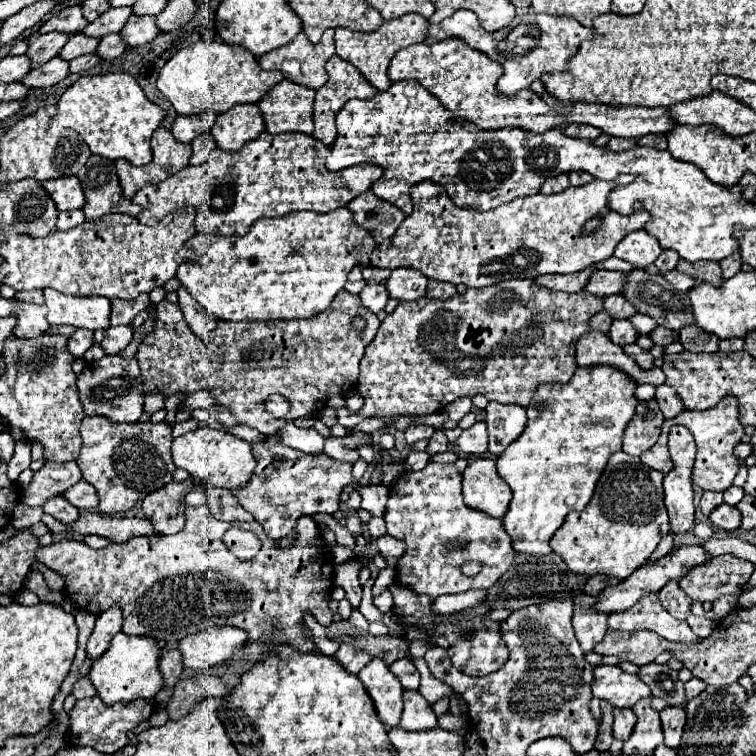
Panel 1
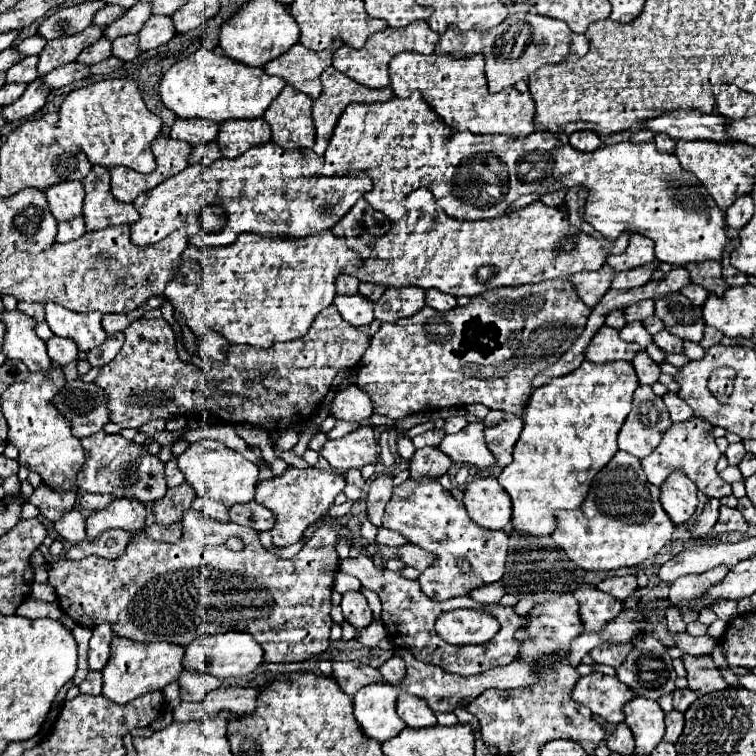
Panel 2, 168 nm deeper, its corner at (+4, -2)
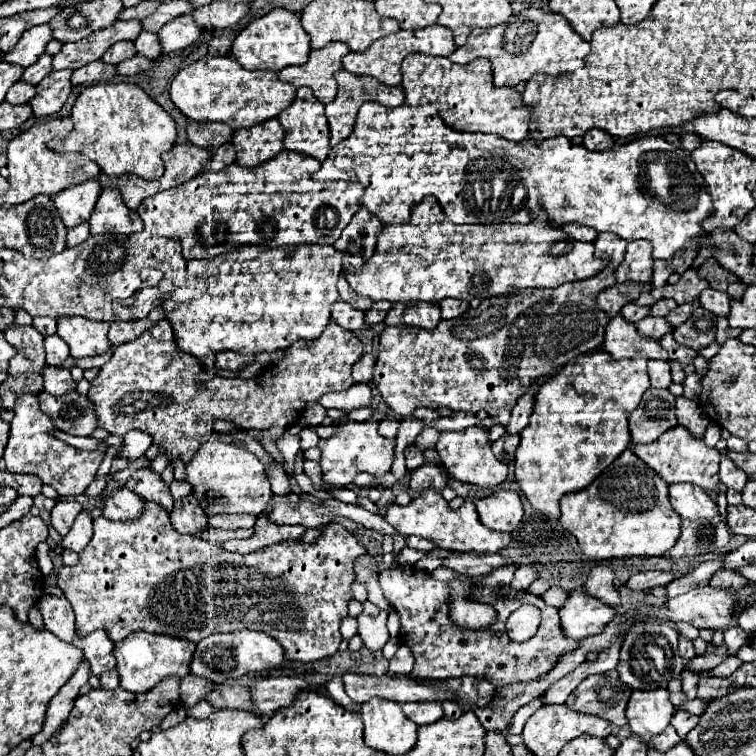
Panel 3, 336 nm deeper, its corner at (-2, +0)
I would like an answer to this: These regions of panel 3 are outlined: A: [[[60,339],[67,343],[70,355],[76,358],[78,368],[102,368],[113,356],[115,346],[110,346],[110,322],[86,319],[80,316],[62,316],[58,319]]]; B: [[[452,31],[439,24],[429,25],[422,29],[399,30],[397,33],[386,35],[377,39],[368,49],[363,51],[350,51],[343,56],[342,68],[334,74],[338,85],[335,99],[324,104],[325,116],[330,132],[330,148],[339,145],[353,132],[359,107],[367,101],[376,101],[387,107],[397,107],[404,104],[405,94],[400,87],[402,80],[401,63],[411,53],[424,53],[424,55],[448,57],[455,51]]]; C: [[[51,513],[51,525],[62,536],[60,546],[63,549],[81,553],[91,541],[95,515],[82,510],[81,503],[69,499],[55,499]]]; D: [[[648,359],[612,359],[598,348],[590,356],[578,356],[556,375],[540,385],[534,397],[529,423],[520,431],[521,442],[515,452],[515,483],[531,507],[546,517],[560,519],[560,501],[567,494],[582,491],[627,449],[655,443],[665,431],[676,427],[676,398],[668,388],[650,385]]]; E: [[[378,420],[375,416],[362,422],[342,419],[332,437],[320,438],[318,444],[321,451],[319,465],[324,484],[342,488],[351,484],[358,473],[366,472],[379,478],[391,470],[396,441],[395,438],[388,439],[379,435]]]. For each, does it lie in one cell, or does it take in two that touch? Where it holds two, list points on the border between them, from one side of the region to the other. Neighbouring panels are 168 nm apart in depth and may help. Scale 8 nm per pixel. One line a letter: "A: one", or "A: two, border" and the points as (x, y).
A: two, border (110, 346), (105, 352), (100, 354), (76, 358)
B: two, border (341, 68), (345, 68), (355, 74), (372, 76), (385, 84), (399, 86)
C: two, border (81, 509), (66, 533), (62, 536)
D: two, border (651, 387), (642, 395), (627, 420), (630, 436), (628, 448)
E: one

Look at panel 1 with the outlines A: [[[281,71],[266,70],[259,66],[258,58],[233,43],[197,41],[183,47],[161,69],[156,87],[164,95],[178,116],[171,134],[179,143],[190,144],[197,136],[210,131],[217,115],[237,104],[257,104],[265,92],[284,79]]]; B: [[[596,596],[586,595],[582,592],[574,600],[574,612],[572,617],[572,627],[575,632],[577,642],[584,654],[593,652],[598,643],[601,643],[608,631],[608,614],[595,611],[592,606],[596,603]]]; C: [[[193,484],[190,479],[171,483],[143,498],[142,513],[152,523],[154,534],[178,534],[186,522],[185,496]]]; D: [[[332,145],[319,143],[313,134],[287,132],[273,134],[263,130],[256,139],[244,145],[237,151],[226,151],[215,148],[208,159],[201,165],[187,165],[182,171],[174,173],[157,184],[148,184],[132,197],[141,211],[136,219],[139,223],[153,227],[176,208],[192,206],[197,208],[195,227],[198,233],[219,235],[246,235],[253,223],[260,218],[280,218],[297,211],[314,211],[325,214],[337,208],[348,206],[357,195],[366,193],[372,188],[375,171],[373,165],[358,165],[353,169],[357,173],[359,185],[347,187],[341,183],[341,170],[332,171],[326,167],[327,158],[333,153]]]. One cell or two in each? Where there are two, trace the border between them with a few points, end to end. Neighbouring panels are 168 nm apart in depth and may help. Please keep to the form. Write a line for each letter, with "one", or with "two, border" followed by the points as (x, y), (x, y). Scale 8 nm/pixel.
A: two, border (178, 115), (199, 114), (204, 110), (211, 110), (216, 115)
B: one
C: one
D: one

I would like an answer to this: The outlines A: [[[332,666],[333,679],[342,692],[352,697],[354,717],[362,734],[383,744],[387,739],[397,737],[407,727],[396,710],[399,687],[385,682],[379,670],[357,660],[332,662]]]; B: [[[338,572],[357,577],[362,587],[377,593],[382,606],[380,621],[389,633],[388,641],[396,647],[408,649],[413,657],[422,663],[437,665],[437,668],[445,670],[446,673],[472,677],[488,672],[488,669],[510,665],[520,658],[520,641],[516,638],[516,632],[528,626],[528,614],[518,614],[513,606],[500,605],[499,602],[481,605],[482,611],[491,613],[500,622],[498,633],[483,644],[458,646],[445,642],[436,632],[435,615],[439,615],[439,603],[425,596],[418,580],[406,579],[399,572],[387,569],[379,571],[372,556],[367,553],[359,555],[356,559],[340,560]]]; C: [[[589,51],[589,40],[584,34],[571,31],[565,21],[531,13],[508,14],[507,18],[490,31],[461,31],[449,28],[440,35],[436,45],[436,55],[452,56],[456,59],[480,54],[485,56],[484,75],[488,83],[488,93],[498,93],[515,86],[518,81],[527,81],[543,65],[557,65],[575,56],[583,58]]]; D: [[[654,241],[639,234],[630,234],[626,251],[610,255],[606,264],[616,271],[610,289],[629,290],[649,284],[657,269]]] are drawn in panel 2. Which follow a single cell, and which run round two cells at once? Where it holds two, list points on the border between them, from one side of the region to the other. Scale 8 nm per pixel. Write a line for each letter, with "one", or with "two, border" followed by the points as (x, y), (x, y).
A: two, border (384, 682), (369, 683), (362, 687), (352, 698)
B: one
C: one
D: two, border (655, 259), (640, 266), (616, 272)

